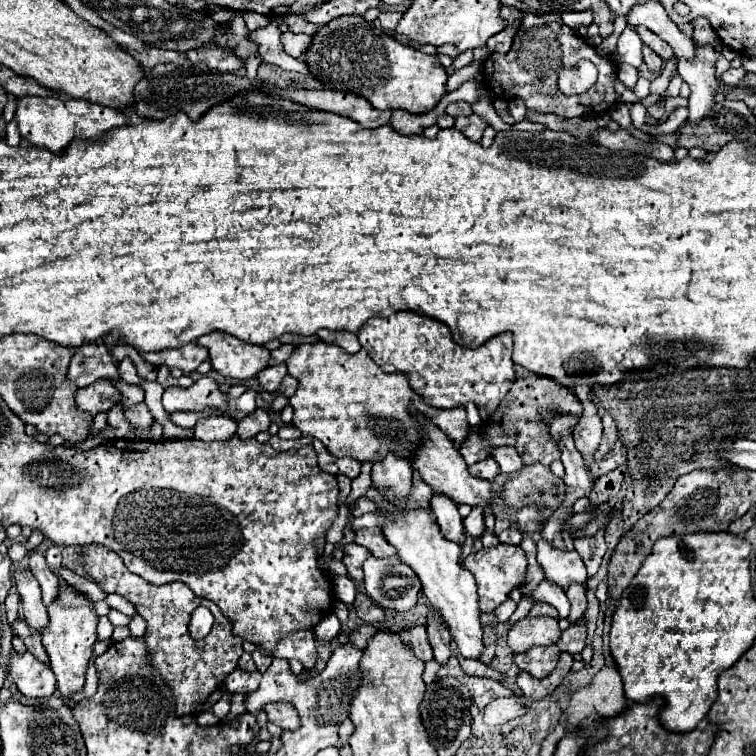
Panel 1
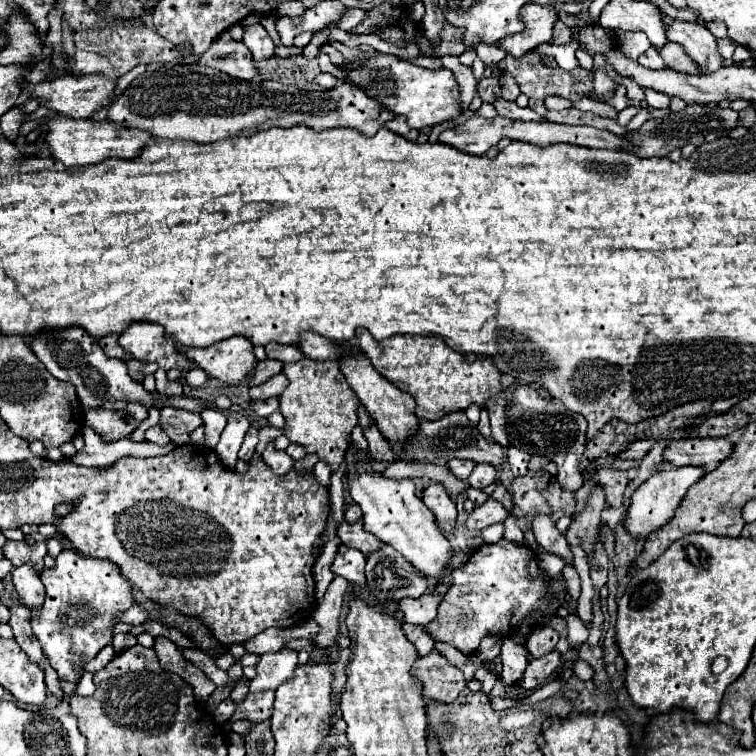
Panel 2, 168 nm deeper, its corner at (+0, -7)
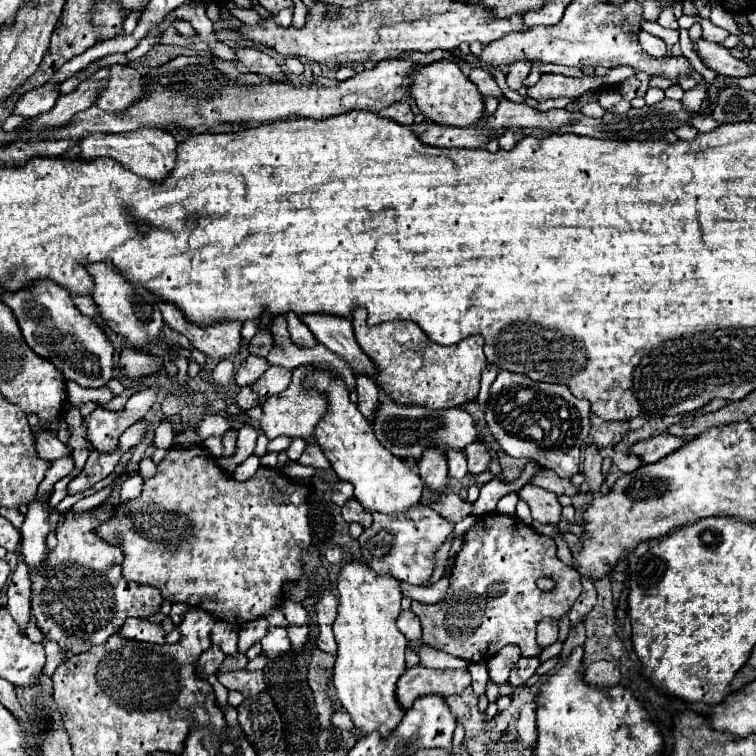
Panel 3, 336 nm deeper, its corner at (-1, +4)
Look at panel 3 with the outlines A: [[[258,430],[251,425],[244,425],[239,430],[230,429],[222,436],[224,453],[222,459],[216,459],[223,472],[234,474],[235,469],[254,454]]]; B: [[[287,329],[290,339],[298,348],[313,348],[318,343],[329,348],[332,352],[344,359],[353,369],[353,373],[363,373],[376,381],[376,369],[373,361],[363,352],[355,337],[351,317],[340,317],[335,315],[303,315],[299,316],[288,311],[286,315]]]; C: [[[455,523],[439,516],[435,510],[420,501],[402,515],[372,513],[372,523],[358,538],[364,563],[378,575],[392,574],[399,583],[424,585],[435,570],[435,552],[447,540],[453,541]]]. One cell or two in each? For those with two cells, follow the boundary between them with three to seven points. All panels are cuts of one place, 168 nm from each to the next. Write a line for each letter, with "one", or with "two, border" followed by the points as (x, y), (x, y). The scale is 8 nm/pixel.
A: two, border (238, 430), (233, 452), (229, 457), (222, 459)
B: two, border (299, 316), (308, 329), (318, 342)
C: one

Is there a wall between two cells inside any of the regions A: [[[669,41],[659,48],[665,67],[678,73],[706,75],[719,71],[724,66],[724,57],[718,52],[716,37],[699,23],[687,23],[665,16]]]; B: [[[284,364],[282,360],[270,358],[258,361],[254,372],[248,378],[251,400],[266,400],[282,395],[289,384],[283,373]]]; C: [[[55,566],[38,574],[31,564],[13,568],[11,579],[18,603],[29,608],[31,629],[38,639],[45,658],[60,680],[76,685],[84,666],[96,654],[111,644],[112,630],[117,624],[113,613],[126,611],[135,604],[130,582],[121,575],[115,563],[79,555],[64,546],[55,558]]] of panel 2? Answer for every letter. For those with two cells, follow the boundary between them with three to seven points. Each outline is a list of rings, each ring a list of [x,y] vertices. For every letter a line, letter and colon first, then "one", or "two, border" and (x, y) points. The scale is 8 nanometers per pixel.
A: two, border (669, 41), (677, 42), (682, 47), (685, 54), (694, 63), (697, 73)
B: two, border (282, 372), (273, 374), (259, 384), (249, 386)
C: two, border (39, 574), (39, 579), (44, 586), (44, 597), (40, 608), (32, 613)

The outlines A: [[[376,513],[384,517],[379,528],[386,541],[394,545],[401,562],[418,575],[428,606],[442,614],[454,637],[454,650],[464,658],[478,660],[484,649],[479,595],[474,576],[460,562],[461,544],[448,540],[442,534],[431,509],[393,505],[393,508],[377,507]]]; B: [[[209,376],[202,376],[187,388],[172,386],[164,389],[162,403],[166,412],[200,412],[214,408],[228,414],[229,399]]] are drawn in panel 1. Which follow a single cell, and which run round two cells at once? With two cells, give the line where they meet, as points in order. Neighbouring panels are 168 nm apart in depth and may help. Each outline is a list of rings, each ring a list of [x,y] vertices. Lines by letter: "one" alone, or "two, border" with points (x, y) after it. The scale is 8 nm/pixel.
A: one
B: one

